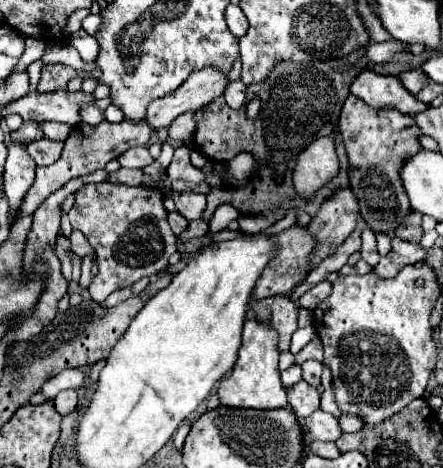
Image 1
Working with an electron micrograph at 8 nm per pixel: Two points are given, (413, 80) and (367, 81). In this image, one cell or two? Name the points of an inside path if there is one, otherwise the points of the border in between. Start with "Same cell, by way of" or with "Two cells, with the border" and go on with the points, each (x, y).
Two cells, with the border (399, 76), (400, 82), (403, 83), (403, 87), (406, 87), (407, 91), (410, 91), (414, 96), (417, 96)

